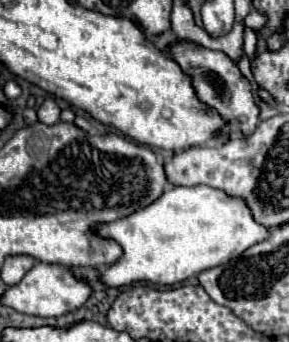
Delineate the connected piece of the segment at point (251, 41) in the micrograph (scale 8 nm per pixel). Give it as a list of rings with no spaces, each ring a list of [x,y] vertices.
[[[246,28],[246,32],[244,32],[244,52],[246,52],[250,62],[252,62],[252,56],[256,56],[256,40],[258,40],[256,32]]]

